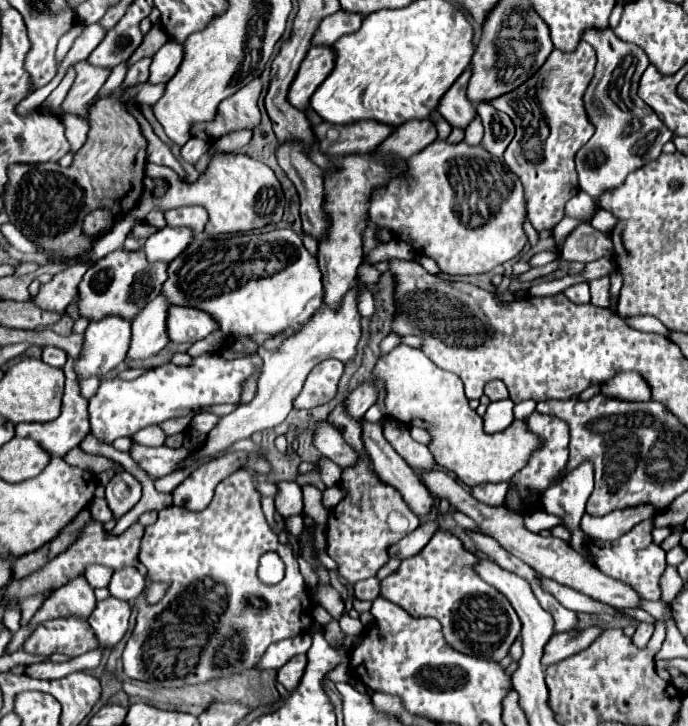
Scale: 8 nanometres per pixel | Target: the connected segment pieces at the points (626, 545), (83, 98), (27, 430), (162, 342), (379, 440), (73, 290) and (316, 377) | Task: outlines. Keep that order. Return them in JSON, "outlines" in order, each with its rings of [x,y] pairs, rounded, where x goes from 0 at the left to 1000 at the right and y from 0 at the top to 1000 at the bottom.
{"outlines":[[[[948,716],[930,719],[924,727],[919,727],[907,741],[898,741],[892,747],[875,747],[875,744],[855,744],[855,755],[866,766],[866,780],[881,793],[890,793],[895,799],[904,799],[907,804],[916,804],[936,826],[959,826],[959,796],[968,782],[968,760],[948,747]]],[[[125,83],[113,85],[108,94],[110,94],[110,110],[90,143],[93,143],[93,152],[102,152],[108,157],[128,163],[125,140],[131,140],[142,129],[142,124],[160,105],[160,94],[142,94],[128,88]]],[[[97,489],[97,499],[93,501],[93,515],[96,515],[96,534],[93,534],[93,554],[90,554],[90,567],[81,579],[76,581],[64,581],[64,584],[23,584],[23,601],[26,603],[47,603],[52,606],[67,623],[76,623],[76,628],[93,628],[102,617],[113,614],[119,609],[119,603],[131,595],[131,584],[128,584],[128,551],[122,551],[116,545],[116,534],[110,526],[110,515],[105,510],[108,496]]],[[[227,408],[192,444],[192,468],[186,493],[206,496],[230,488],[247,468],[241,463],[241,433],[247,419],[238,408]]],[[[529,579],[523,584],[526,584],[526,606],[532,614],[532,623],[538,625],[541,642],[549,650],[549,658],[570,667],[584,680],[593,700],[605,705],[605,711],[625,708],[631,697],[628,680],[610,664],[610,658],[599,650],[599,645],[564,612],[564,606],[555,598],[555,587],[535,584]]],[[[105,364],[87,377],[81,377],[73,388],[58,394],[58,402],[47,410],[47,416],[70,430],[96,430],[96,424],[113,408],[113,391],[125,377],[128,364]]],[[[471,496],[468,501],[456,504],[448,515],[439,540],[427,551],[430,562],[456,562],[474,556],[488,543],[488,532],[494,523],[494,499],[491,496]]]]}

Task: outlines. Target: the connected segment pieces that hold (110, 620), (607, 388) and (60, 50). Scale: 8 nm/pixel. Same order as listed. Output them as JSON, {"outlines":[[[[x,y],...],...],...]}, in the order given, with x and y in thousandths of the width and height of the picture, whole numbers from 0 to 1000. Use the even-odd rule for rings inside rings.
{"outlines":[[[[166,821],[140,832],[137,843],[128,851],[131,865],[137,868],[148,893],[166,893],[186,868],[189,835]]],[[[901,512],[881,529],[875,529],[875,543],[895,551],[945,551],[945,534],[936,529],[933,518],[924,518],[924,512]]],[[[113,30],[86,54],[81,66],[83,95],[87,92],[93,79],[96,77],[97,72],[103,66],[110,51],[118,47],[121,39],[122,34],[118,30]]]]}

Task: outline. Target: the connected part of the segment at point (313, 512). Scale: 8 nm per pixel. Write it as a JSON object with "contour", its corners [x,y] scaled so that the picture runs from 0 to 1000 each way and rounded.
{"contour":[[[453,667],[439,669],[439,675],[442,675],[442,705],[445,705],[445,711],[451,711],[459,722],[471,722],[477,713],[477,702],[468,697],[468,678]]]}

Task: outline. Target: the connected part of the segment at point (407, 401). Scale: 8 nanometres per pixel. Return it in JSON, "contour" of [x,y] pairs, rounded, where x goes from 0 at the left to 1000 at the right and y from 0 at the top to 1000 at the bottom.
{"contour":[[[578,474],[570,485],[549,493],[541,515],[558,526],[561,570],[587,584],[616,587],[625,598],[622,620],[631,634],[663,650],[666,658],[683,672],[689,667],[741,661],[756,645],[765,642],[770,623],[785,614],[785,606],[767,595],[759,579],[747,579],[730,595],[706,598],[703,579],[680,559],[672,523],[666,523],[657,512],[640,510],[608,479]]]}

